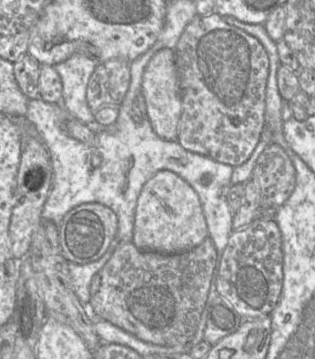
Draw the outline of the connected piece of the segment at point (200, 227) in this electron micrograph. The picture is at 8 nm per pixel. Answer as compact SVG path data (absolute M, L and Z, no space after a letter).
M160 170L143 185L137 200L132 238L137 249L177 254L197 247L208 235L199 196L179 175Z

